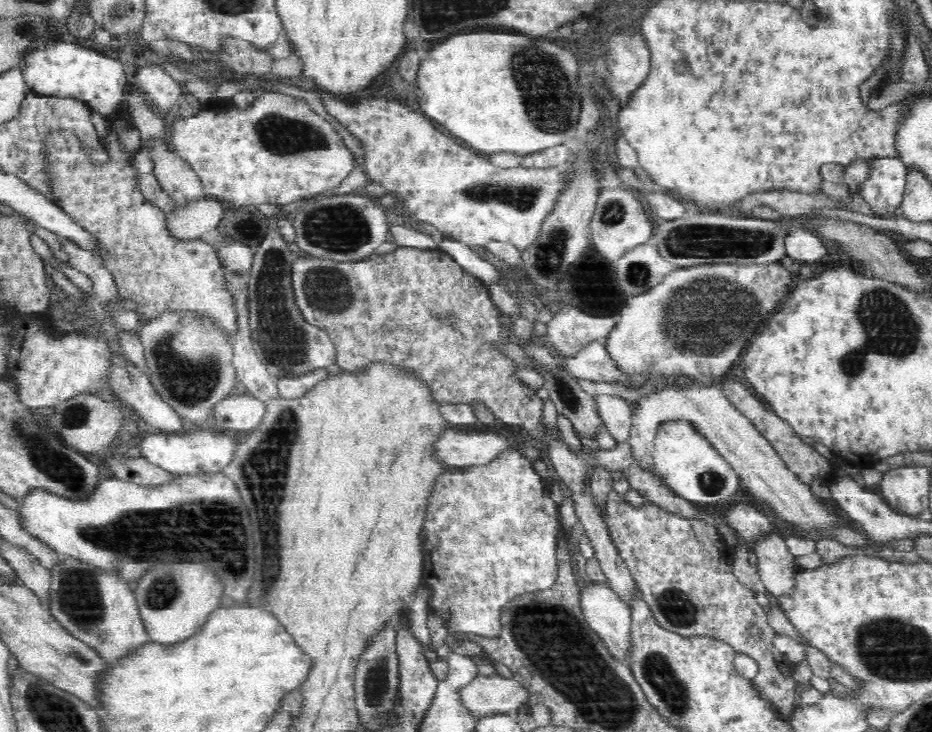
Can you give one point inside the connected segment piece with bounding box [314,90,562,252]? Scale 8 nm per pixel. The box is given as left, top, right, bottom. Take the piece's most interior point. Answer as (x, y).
(443, 183)

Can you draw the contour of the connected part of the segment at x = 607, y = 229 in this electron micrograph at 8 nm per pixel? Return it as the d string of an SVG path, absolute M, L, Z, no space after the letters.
M602 189L597 198L597 207L588 225L588 240L591 248L602 258L615 263L632 248L646 243L654 232L655 224L648 222L648 213L631 190Z

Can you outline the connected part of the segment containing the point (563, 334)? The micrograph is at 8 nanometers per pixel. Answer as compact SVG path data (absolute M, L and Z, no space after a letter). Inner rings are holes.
M569 307L547 326L547 345L552 344L557 348L563 358L576 358L591 342L610 337L618 322L618 314L593 316L578 308Z

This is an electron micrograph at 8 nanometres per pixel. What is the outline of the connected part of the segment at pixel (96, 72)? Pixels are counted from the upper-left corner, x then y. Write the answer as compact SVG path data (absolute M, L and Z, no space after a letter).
M57 42L28 54L22 72L33 94L76 99L105 116L114 113L126 96L126 72L122 62L76 43Z

